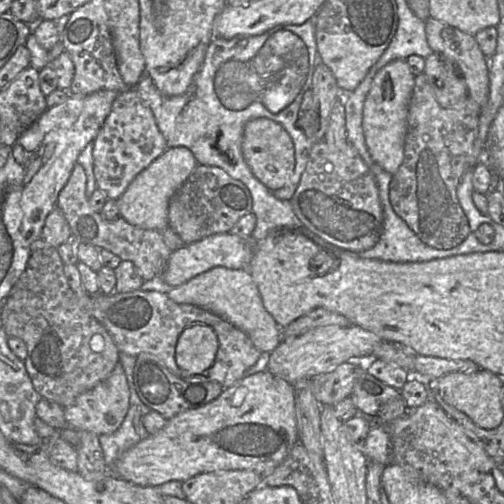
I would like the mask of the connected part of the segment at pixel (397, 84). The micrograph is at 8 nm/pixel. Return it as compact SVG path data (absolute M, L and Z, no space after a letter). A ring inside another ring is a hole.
M393 60L377 72L364 102L363 132L366 146L373 161L392 175L398 171L404 159L408 110L415 85L414 79L406 60Z

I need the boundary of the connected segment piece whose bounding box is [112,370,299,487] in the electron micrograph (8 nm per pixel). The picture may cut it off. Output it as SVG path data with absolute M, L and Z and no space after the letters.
M268 370L238 380L204 406L187 409L168 419L165 426L128 449L116 462L112 474L141 486L157 487L168 481L186 481L201 473L251 470L265 476L279 466L299 442L295 389Z

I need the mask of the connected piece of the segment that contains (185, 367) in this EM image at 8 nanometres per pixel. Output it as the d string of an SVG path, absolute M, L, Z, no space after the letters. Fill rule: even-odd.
M192 324L180 334L175 359L184 376L194 376L212 365L218 350L214 330L206 324Z

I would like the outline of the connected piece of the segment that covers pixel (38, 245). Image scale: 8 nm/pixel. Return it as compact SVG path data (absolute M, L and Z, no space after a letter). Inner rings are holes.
M55 206L46 217L39 237L32 243L31 253L48 247L57 248L60 244L71 240L72 234L69 224L63 212Z

